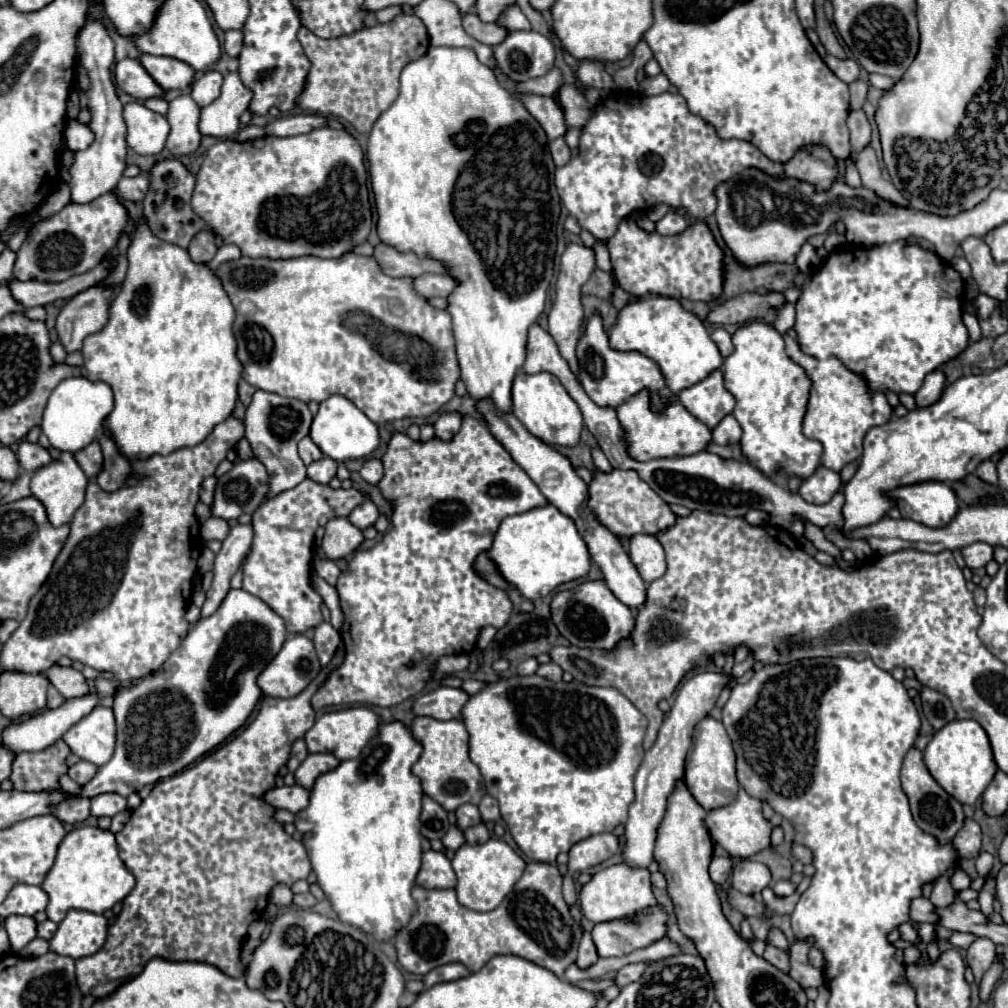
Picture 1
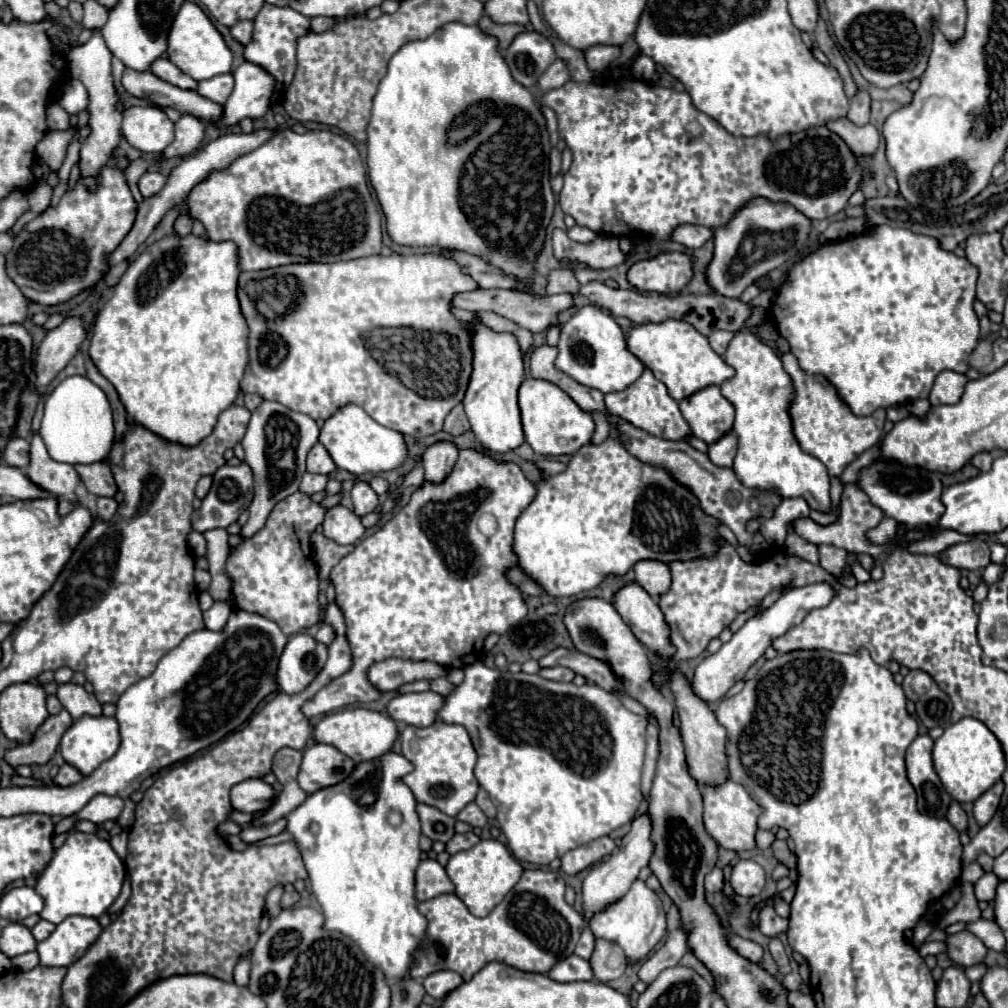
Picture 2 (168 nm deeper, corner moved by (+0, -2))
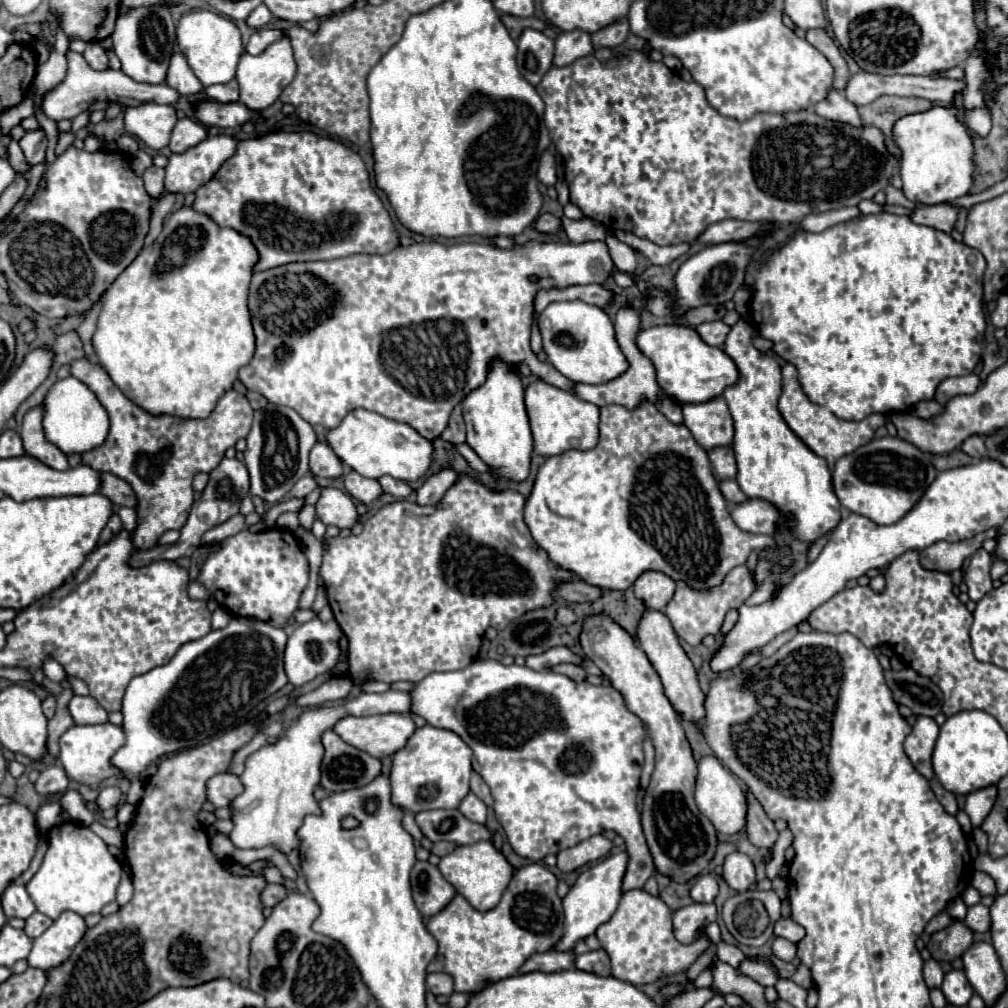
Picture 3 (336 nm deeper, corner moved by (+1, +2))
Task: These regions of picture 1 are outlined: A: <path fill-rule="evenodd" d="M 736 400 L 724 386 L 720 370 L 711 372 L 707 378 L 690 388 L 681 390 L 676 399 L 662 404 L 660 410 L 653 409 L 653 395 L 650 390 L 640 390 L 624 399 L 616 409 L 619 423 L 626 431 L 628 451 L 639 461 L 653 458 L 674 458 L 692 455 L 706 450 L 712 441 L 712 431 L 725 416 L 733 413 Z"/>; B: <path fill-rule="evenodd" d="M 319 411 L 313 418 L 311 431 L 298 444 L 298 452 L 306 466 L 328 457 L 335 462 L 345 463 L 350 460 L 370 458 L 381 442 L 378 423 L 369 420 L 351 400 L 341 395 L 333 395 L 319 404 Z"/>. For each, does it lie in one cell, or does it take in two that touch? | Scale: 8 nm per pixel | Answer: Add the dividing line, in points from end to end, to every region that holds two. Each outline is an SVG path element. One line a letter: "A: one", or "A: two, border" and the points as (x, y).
A: two, border (677, 397), (693, 414), (711, 431)
B: two, border (308, 436), (317, 446), (324, 456)

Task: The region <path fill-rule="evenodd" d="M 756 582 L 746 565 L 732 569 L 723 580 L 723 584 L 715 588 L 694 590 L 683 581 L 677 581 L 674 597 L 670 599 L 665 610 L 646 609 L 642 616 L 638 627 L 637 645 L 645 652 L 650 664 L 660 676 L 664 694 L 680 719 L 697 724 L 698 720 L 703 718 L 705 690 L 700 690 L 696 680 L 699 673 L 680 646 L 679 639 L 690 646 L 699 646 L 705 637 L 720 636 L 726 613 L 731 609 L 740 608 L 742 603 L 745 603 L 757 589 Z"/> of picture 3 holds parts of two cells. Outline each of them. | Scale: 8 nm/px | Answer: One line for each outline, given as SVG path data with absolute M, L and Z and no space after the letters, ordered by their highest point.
M746 565L732 569L723 584L715 588L694 590L683 581L677 581L674 597L666 605L663 614L672 623L678 639L684 640L690 646L699 646L705 637L720 636L726 613L731 609L740 608L742 603L745 603L757 589L756 582Z
M646 609L639 623L637 645L645 652L650 664L660 676L664 694L670 700L670 704L672 704L680 719L697 724L705 713L705 690L704 688L700 690L698 680L696 680L699 673L695 670L693 662L688 658L686 651L680 646L674 627L668 617L663 614L663 611Z

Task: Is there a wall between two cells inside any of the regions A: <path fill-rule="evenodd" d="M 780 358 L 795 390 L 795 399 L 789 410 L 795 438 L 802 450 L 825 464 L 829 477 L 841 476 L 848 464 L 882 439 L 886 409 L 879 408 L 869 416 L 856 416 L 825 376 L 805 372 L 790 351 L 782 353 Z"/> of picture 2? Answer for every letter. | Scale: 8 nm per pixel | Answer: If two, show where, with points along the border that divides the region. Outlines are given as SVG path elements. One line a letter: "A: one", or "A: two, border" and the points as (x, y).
A: one

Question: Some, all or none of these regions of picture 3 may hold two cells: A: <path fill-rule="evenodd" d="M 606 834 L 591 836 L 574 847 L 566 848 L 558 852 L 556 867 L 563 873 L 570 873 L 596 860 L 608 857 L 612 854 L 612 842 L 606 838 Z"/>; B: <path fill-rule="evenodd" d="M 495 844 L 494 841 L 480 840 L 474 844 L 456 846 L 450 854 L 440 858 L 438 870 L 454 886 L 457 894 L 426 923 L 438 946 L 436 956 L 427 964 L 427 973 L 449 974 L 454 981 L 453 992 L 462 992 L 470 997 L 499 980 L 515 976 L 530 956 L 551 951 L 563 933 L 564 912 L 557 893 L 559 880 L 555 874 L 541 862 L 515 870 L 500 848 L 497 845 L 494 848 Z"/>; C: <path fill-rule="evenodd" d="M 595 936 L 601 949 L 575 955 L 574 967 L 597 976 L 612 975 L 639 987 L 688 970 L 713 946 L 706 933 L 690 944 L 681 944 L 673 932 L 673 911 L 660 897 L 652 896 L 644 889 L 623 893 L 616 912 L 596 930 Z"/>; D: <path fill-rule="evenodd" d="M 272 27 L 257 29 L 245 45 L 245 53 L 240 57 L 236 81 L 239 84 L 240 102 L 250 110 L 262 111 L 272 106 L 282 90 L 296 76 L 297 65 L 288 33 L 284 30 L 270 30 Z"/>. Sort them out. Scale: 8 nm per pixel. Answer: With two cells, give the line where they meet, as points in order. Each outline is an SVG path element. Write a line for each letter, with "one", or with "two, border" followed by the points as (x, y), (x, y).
A: one
B: two, border (515, 870), (498, 902), (485, 911), (479, 911), (457, 893)
C: two, border (601, 949), (609, 957), (611, 974)
D: two, border (284, 31), (281, 36), (259, 53), (255, 55), (245, 53)

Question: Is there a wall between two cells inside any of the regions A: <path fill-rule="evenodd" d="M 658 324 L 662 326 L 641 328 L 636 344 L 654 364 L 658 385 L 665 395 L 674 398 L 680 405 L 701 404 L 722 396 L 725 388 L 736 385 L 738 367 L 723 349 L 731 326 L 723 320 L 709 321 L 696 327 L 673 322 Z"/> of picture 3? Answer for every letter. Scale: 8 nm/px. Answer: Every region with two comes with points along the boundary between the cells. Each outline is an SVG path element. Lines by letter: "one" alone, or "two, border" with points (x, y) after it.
A: two, border (695, 327), (697, 334), (708, 344), (722, 347)

